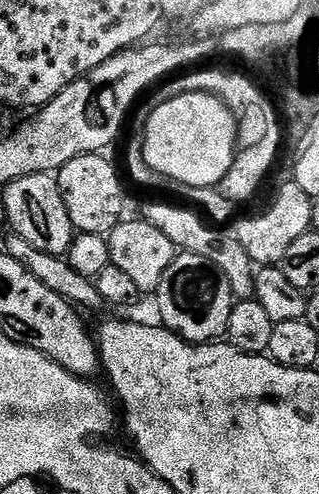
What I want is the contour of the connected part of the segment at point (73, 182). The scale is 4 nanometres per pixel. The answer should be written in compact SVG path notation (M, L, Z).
M103 153L73 157L73 161L69 161L65 164L65 166L57 173L59 188L61 189L61 197L65 201L65 209L69 209L69 219L73 221L76 232L97 233L98 235L110 236L113 228L117 224L124 222L123 183L119 180L118 169L106 159L107 157L108 156Z

